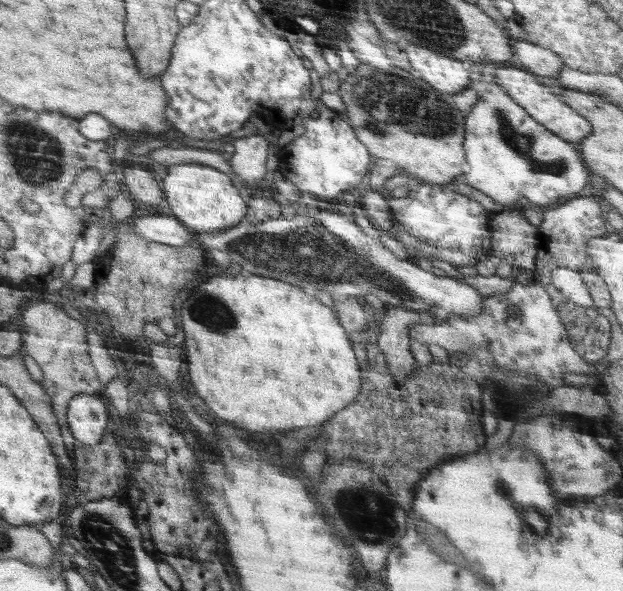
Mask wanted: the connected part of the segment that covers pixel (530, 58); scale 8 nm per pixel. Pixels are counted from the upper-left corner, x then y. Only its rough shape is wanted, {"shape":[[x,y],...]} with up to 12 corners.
{"shape":[[516,42],[514,56],[502,66],[539,76],[561,76],[567,68],[554,50]]}

